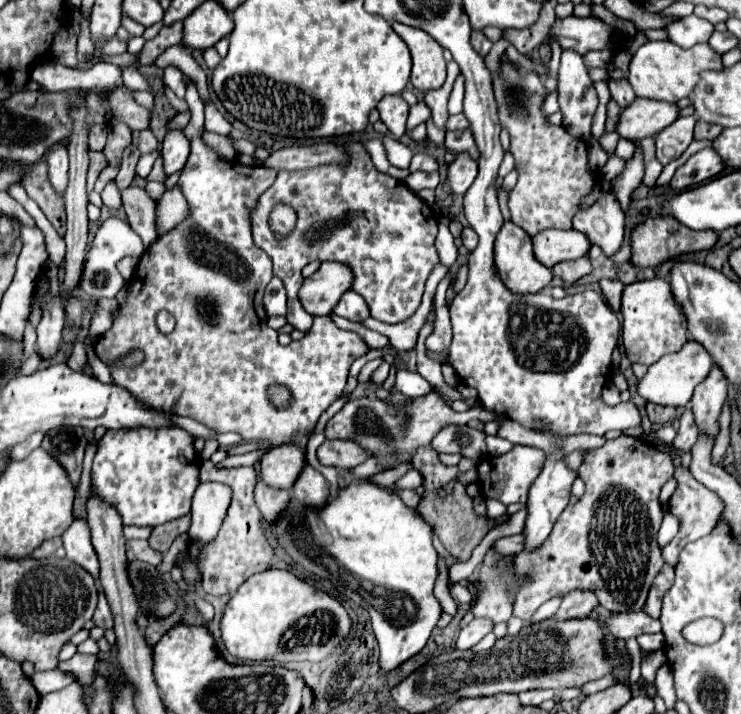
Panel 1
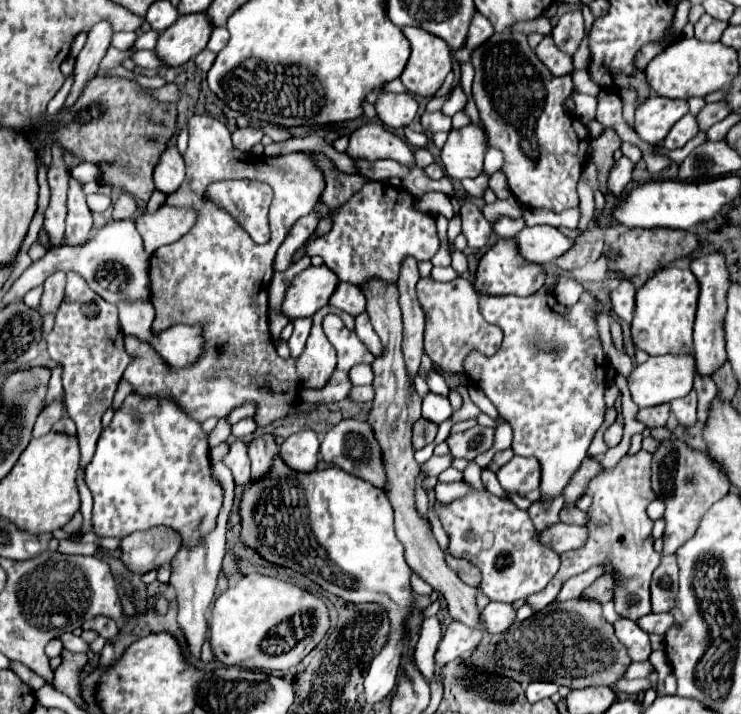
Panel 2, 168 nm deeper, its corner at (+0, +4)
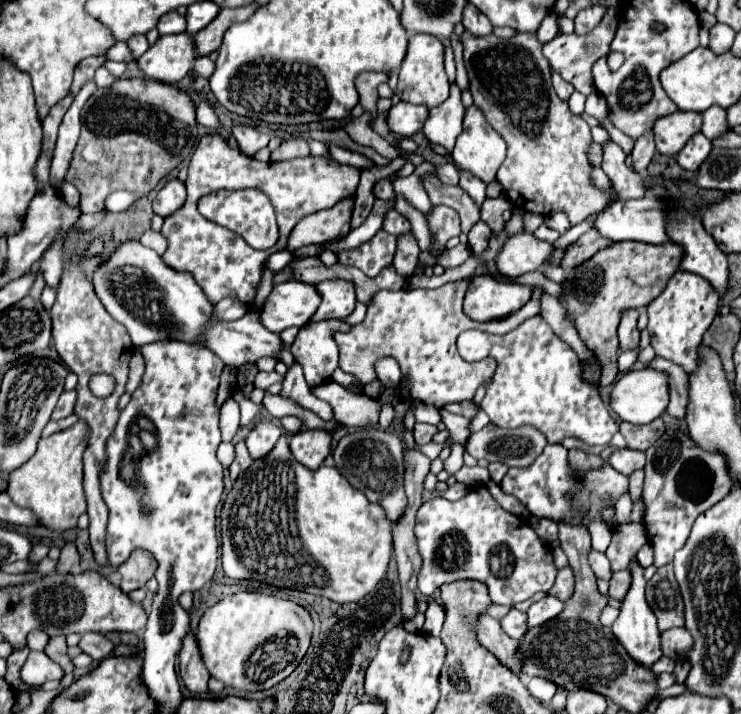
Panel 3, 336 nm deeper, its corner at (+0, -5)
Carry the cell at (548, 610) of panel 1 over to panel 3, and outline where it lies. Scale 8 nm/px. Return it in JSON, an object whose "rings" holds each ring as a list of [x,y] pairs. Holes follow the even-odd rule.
{"rings":[[[630,523],[620,525],[612,531],[612,543],[606,549],[606,557],[610,559],[612,573],[620,569],[628,569],[632,557],[638,553],[638,549],[648,541],[646,529],[642,523]]]}

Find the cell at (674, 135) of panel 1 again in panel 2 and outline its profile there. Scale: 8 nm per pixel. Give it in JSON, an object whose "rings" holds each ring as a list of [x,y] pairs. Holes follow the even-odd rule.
{"rings":[[[688,114],[688,116],[684,116],[684,120],[680,120],[680,122],[676,122],[674,126],[672,126],[672,132],[666,136],[666,140],[664,140],[664,146],[668,148],[668,150],[676,150],[676,148],[682,148],[688,140],[692,140],[696,134],[698,134],[698,122],[696,122],[696,118],[692,116],[692,114]]]}

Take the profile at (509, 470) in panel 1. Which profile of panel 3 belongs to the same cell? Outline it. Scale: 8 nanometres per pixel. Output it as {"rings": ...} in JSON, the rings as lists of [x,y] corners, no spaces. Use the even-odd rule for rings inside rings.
{"rings":[[[548,445],[544,453],[526,469],[510,469],[504,475],[500,487],[504,493],[518,497],[528,507],[528,511],[536,517],[550,517],[554,521],[584,519],[586,523],[590,523],[592,519],[600,517],[602,497],[604,499],[610,497],[616,501],[628,489],[628,477],[614,471],[606,463],[604,469],[590,471],[588,475],[582,477],[582,481],[576,481],[568,467],[568,449],[564,449],[562,445]]]}

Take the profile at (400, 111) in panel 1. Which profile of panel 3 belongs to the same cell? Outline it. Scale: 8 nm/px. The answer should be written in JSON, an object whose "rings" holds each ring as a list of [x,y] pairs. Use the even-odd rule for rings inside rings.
{"rings":[[[400,101],[390,107],[388,117],[386,117],[386,125],[392,133],[396,133],[400,137],[410,137],[422,129],[426,117],[428,117],[426,107]]]}

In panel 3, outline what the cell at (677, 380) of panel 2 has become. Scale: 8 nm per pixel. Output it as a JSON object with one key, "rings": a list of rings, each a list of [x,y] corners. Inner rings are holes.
{"rings":[[[640,369],[640,371],[628,371],[624,373],[618,383],[612,389],[610,395],[610,407],[618,413],[622,421],[634,423],[634,425],[648,425],[656,417],[660,417],[670,401],[670,377],[668,373],[658,373],[656,369]]]}

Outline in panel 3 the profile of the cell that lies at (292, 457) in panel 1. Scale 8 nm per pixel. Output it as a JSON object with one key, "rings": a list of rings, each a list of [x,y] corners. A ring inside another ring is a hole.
{"rings":[[[306,429],[290,439],[290,451],[298,463],[316,471],[330,453],[330,435],[322,429]]]}

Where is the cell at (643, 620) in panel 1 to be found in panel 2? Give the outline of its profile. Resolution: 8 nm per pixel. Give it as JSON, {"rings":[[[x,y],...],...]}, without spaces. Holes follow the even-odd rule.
{"rings":[[[648,614],[638,620],[638,626],[648,634],[664,636],[672,626],[676,626],[672,614]]]}

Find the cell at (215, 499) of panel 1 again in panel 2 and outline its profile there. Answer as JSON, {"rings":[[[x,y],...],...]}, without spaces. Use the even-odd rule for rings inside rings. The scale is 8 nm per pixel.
{"rings":[[[222,462],[214,464],[214,476],[220,480],[220,484],[224,488],[224,504],[220,508],[218,524],[216,524],[212,536],[208,536],[208,540],[204,540],[204,544],[196,546],[196,548],[180,548],[180,552],[170,562],[170,566],[172,566],[170,584],[176,588],[176,602],[178,602],[178,626],[180,626],[182,634],[184,634],[188,650],[190,650],[190,654],[194,658],[200,658],[202,644],[204,644],[206,634],[208,634],[206,612],[208,612],[210,604],[214,602],[216,578],[220,574],[222,558],[226,554],[224,552],[224,546],[226,546],[226,522],[228,522],[228,514],[230,514],[230,508],[232,508],[232,498],[234,498],[234,478],[232,478],[232,472]]]}

